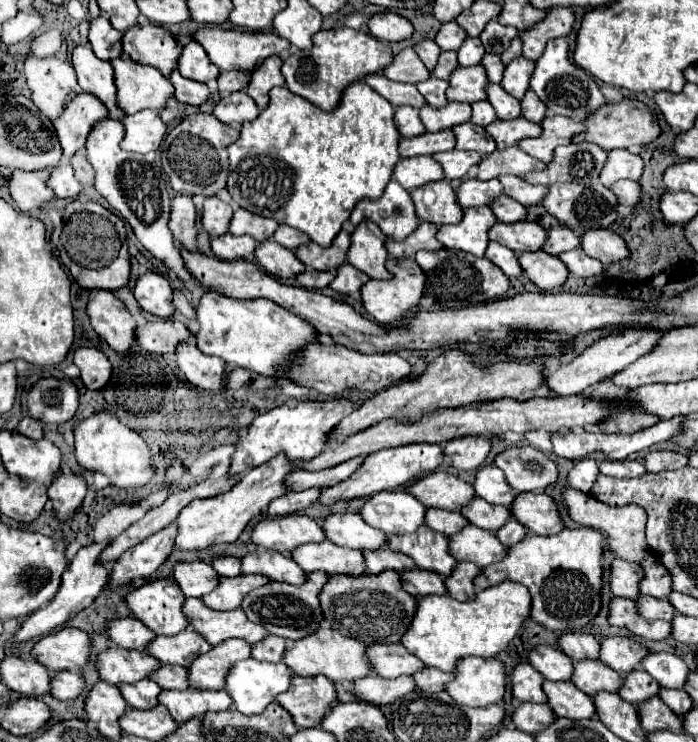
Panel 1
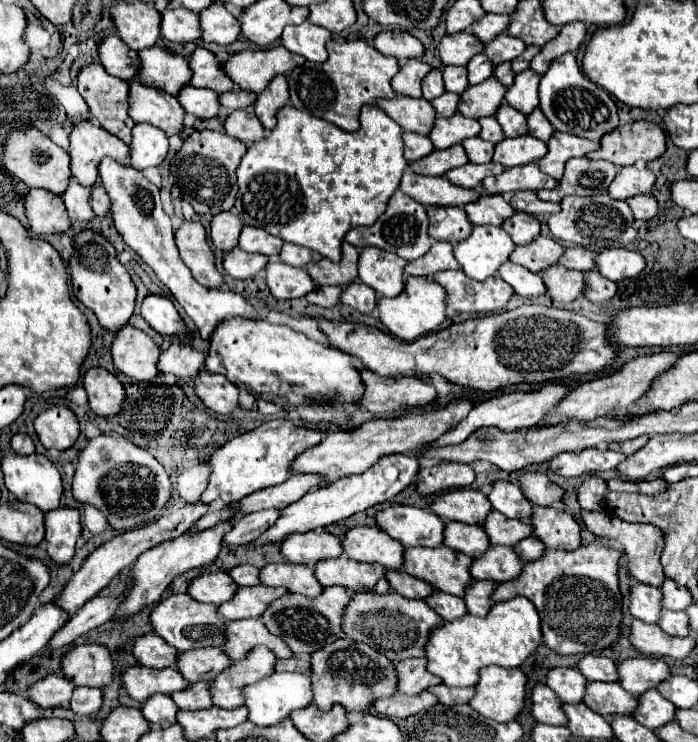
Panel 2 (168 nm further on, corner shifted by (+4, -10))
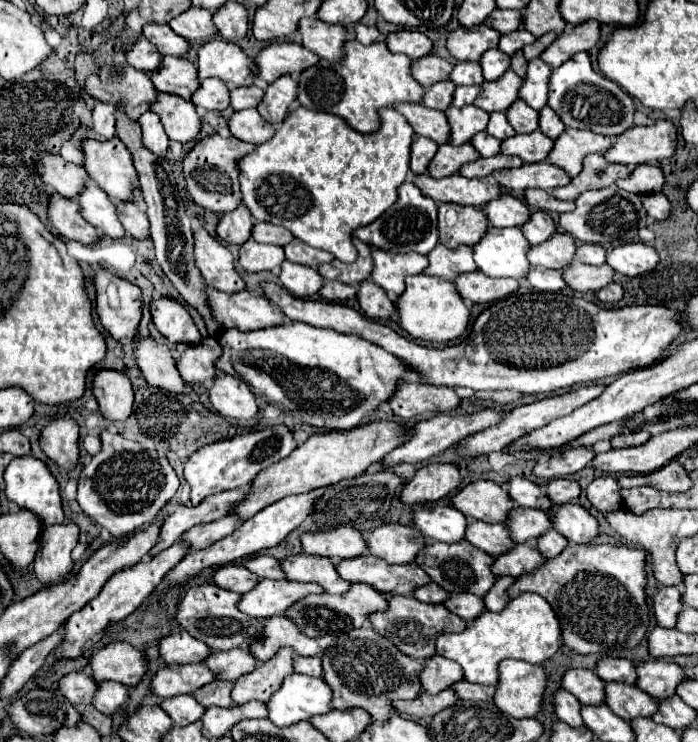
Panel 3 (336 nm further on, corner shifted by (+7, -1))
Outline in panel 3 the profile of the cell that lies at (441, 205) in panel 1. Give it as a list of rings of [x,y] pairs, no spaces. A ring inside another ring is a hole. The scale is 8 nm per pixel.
[[[440,204],[438,212],[438,232],[440,242],[454,250],[462,244],[474,246],[486,236],[490,224],[482,210],[472,206],[458,206],[458,204]]]

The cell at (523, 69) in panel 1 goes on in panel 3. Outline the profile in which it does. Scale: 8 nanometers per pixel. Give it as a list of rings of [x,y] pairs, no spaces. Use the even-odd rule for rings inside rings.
[[[536,58],[528,62],[528,76],[522,84],[520,98],[526,104],[530,104],[534,110],[542,110],[548,104],[550,74],[552,74],[552,68],[544,60]]]

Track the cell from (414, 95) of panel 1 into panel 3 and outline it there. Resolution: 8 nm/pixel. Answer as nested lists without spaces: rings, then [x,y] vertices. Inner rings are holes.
[[[408,102],[396,106],[396,110],[408,118],[418,136],[426,136],[436,144],[446,144],[450,140],[450,124],[444,114],[438,114],[438,110],[426,110],[426,106],[422,104]]]

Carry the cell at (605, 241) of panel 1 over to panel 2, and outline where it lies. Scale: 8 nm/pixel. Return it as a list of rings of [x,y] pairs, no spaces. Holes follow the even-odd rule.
[[[609,247],[595,255],[595,265],[605,279],[621,281],[621,279],[639,275],[645,267],[645,259],[631,249]]]

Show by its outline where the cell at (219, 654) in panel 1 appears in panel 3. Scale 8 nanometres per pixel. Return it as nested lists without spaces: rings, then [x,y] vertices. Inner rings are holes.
[[[282,648],[270,662],[264,662],[254,670],[254,674],[246,674],[246,678],[238,678],[232,690],[232,698],[236,704],[246,704],[250,700],[268,702],[270,696],[282,686],[284,678],[294,672],[296,652],[292,648]]]

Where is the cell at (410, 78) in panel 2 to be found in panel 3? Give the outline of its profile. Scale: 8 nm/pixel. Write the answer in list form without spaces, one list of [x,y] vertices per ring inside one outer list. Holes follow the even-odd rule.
[[[428,54],[426,58],[420,58],[418,62],[412,64],[412,74],[414,78],[424,86],[424,88],[430,88],[432,84],[436,82],[442,82],[442,80],[450,80],[450,72],[452,72],[452,64],[434,56],[434,54]]]

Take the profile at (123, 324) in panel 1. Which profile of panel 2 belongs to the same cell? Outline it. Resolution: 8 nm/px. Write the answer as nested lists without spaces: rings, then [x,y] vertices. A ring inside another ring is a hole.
[[[123,325],[119,331],[115,331],[111,343],[111,357],[115,369],[127,377],[145,383],[153,383],[157,375],[159,351],[161,349],[151,337],[131,325]]]

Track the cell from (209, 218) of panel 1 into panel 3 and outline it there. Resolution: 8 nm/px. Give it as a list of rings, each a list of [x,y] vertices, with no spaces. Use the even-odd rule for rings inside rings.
[[[242,204],[242,206],[238,206],[238,210],[224,214],[220,218],[216,234],[220,236],[222,242],[240,246],[252,238],[252,228],[254,228],[254,218],[252,218],[250,210]]]

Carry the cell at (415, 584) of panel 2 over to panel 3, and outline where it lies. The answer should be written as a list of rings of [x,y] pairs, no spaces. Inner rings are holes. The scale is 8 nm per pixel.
[[[430,584],[430,586],[420,586],[416,592],[414,592],[414,596],[418,598],[418,600],[422,600],[422,602],[428,602],[428,604],[442,604],[442,602],[446,602],[448,598],[450,598],[450,594],[446,592],[446,590],[442,590],[438,584]]]

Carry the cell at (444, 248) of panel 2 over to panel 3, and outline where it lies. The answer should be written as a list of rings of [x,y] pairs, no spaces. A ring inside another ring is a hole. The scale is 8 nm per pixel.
[[[438,244],[430,254],[428,254],[430,266],[424,270],[428,276],[438,276],[444,280],[456,280],[456,276],[464,272],[474,272],[478,270],[474,258],[472,258],[472,248],[470,246],[460,246],[458,250],[446,250],[446,246]]]

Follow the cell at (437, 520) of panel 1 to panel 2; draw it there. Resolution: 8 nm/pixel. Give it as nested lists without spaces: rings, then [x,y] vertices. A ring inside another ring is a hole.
[[[447,521],[445,523],[445,545],[449,549],[461,551],[475,559],[477,555],[483,555],[483,551],[489,547],[489,537],[485,535],[481,525]]]

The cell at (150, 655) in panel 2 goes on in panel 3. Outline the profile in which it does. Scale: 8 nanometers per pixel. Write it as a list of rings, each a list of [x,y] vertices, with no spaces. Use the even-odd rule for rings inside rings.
[[[188,632],[170,634],[160,640],[160,656],[168,664],[196,664],[212,654],[202,640],[192,638]]]

